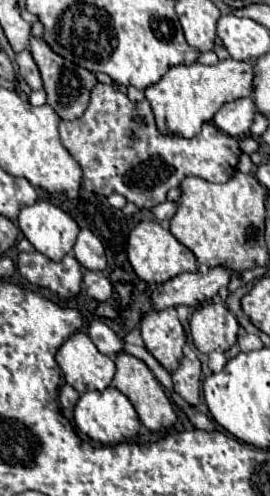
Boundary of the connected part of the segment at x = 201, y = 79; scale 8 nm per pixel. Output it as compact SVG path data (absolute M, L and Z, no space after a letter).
M224 59L216 65L176 65L156 85L148 87L144 95L152 105L160 133L192 139L224 103L250 97L254 93L254 75L252 63L236 59Z

